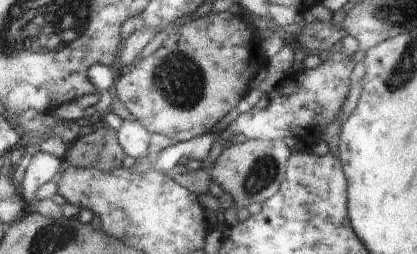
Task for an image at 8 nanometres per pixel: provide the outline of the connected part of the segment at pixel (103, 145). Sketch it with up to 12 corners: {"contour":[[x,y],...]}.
{"contour":[[101,127],[69,145],[64,165],[113,172],[126,154]]}

